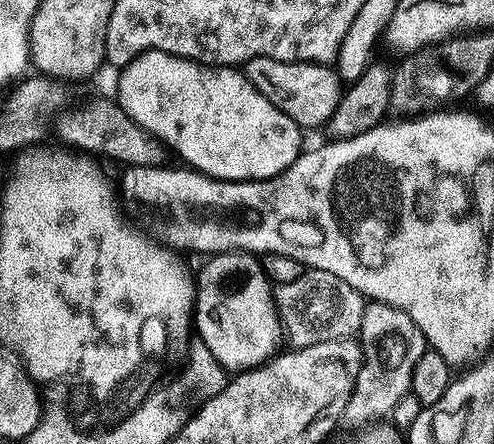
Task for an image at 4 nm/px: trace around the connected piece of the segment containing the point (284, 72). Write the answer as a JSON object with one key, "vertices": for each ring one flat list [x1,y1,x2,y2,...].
{"vertices":[[254,58,245,63,245,75,261,96,269,100,289,120,301,128,326,127,341,97,341,79,330,65,317,62,282,62,272,58]]}

